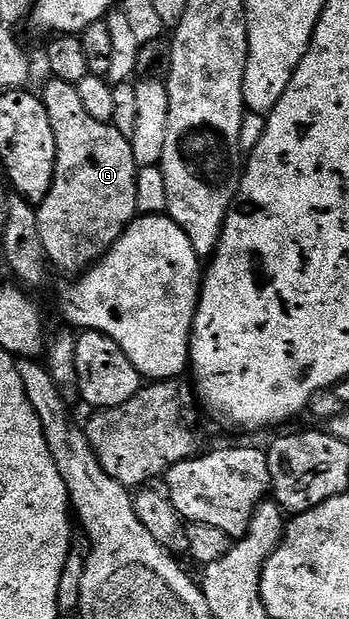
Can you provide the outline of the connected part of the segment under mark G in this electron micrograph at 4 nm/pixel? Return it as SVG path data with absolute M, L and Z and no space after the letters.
M55 77L48 79L42 90L39 90L41 103L47 108L47 116L51 116L51 128L55 128L55 152L57 153L57 163L55 164L55 180L51 184L51 192L47 192L47 196L36 207L37 219L39 220L39 236L43 240L43 248L47 252L50 263L54 267L57 266L61 270L66 270L69 276L77 276L89 269L97 263L108 250L114 246L119 240L119 236L123 236L125 227L138 217L137 205L135 204L135 180L137 179L138 165L133 155L133 143L130 139L124 138L114 126L107 122L95 120L87 112L87 108L83 108L83 103L79 97L76 85L67 80L59 80Z

